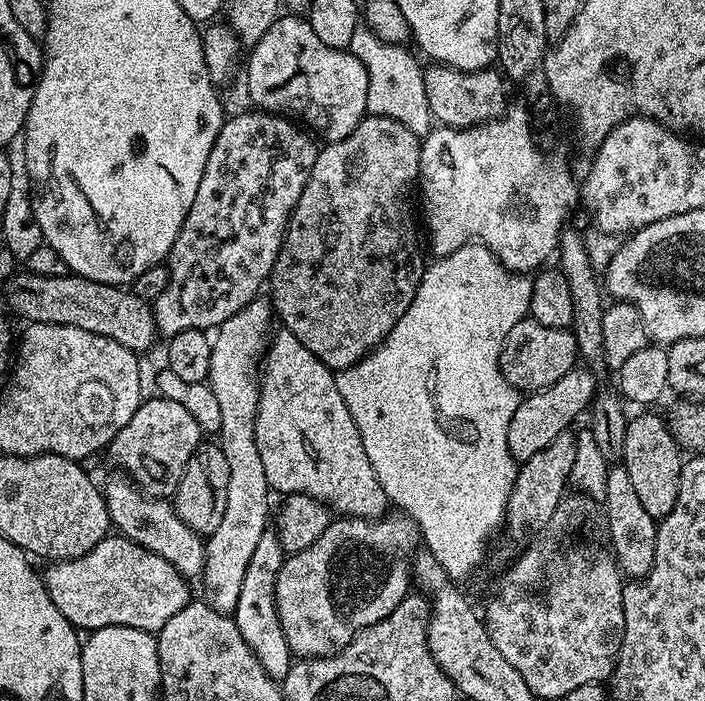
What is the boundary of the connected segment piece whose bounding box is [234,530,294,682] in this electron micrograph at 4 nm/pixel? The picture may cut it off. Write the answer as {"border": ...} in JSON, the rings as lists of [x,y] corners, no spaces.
{"border":[[[275,531],[264,532],[258,546],[254,546],[250,566],[246,566],[246,578],[242,578],[242,594],[238,594],[238,606],[234,613],[238,634],[246,638],[262,670],[266,670],[269,678],[277,682],[283,681],[285,674],[292,669],[294,663],[292,651],[286,642],[286,634],[282,634],[282,622],[278,618],[276,609],[276,579],[285,559],[284,547],[280,544]]]}

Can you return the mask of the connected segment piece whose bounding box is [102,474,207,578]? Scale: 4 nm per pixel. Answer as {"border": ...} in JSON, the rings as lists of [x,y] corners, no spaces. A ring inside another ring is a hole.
{"border":[[[116,475],[120,476],[112,476],[102,484],[112,528],[138,546],[158,554],[158,558],[166,558],[166,562],[170,562],[170,566],[174,566],[174,570],[181,572],[185,578],[203,577],[204,563],[207,560],[205,537],[190,530],[190,526],[186,526],[186,522],[178,518],[175,507],[167,499],[145,496],[127,475]]]}

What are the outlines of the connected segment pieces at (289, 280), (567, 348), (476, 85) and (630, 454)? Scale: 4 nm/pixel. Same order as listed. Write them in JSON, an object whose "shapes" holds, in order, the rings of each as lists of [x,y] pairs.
{"shapes":[[[[365,115],[360,124],[354,126],[354,130],[350,130],[350,134],[346,138],[325,143],[317,151],[314,170],[310,170],[310,178],[306,178],[302,198],[298,198],[298,206],[294,206],[294,210],[290,214],[284,241],[272,267],[270,302],[279,323],[281,320],[284,323],[281,325],[290,334],[294,334],[294,338],[298,338],[298,342],[302,342],[302,346],[306,346],[306,350],[310,350],[310,354],[314,354],[314,358],[318,358],[328,368],[333,370],[349,368],[357,364],[363,356],[373,352],[390,334],[390,330],[394,330],[398,318],[402,318],[402,314],[406,314],[410,302],[414,302],[414,294],[418,290],[426,267],[425,249],[422,247],[422,224],[418,219],[417,209],[416,212],[412,209],[412,196],[414,200],[414,193],[417,191],[420,178],[421,143],[421,137],[415,136],[413,131],[407,129],[402,122],[394,121],[393,118],[388,117]]],[[[525,318],[506,334],[506,342],[502,346],[500,355],[500,369],[510,382],[521,394],[541,392],[543,388],[554,386],[562,374],[577,367],[578,353],[574,334],[567,328],[551,328],[542,326],[542,322]]],[[[438,63],[425,67],[423,71],[426,97],[433,121],[449,128],[473,128],[476,124],[485,124],[488,120],[504,115],[506,80],[499,71],[459,72],[456,68],[447,68],[446,65]]],[[[652,410],[641,412],[644,412],[641,416],[633,415],[626,426],[626,442],[622,442],[622,454],[624,455],[622,467],[626,470],[626,474],[630,474],[630,482],[634,485],[634,491],[638,493],[638,499],[642,501],[642,507],[650,513],[650,518],[659,522],[666,514],[670,514],[670,510],[674,510],[674,502],[678,502],[682,449],[672,437],[672,430],[663,415],[655,416]]]]}

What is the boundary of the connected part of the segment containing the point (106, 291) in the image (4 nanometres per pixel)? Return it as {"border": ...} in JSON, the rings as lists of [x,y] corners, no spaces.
{"border":[[[20,270],[8,280],[6,292],[9,306],[28,324],[78,326],[90,330],[90,334],[102,334],[102,338],[110,338],[137,354],[144,354],[158,340],[151,303],[138,298],[124,286],[94,282],[71,274],[62,278],[42,278],[42,274]]]}

